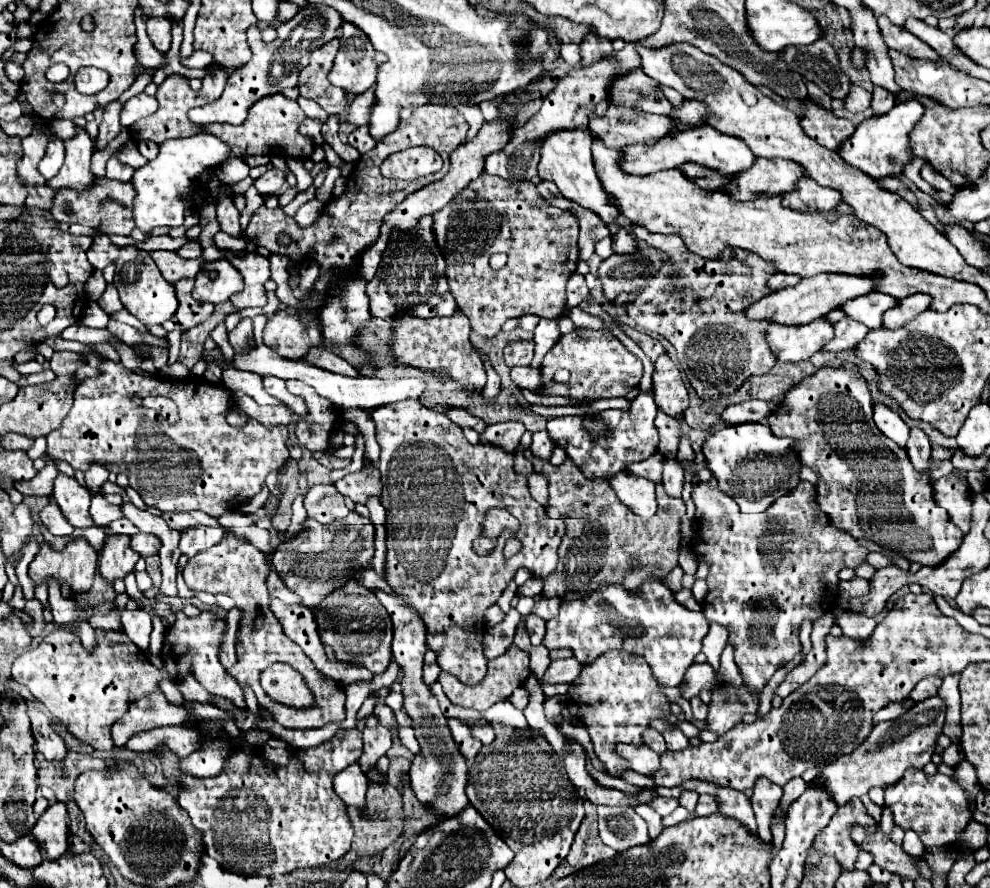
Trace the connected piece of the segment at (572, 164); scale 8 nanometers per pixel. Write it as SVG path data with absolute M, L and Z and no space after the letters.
M589 130L551 132L549 136L543 138L543 144L541 144L539 178L555 182L563 198L573 200L579 206L595 212L607 226L611 226L611 224L617 222L621 212L619 212L619 208L615 204L611 204L607 200L607 194L605 194L599 178L597 178L597 174L595 174L593 156L591 156L591 144L593 144L593 136L591 136Z

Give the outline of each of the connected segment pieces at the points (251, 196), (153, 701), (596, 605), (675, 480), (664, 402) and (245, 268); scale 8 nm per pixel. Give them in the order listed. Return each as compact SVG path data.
M253 185L245 193L245 198L247 205L243 211L243 231L246 230L247 224L249 224L249 220L251 220L255 210L264 204L263 195Z
M155 690L131 704L131 710L113 726L113 742L115 746L125 746L125 742L145 730L161 728L161 726L181 726L187 720L189 712L183 706L173 706L167 702L161 690Z
M661 580L645 584L639 596L629 596L613 584L595 592L585 600L561 604L559 614L546 624L543 644L547 648L567 648L579 664L595 660L607 650L627 650L643 656L653 670L653 676L663 686L679 686L685 670L701 652L701 640L709 630L709 622L701 612L693 612L675 602L673 594Z
M665 458L663 462L663 488L669 496L679 498L683 488L683 470L673 458Z
M661 354L655 360L653 394L655 404L663 408L669 416L685 412L685 408L689 406L689 394L681 380L681 372L667 354Z
M247 252L245 258L229 256L229 262L239 270L239 274L245 280L243 292L239 296L231 298L231 304L235 308L249 308L249 306L265 306L267 304L267 290L265 282L269 280L269 260L261 254Z

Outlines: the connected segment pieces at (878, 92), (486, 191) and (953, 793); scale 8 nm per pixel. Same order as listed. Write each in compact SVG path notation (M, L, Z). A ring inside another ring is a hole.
M875 86L875 90L873 90L873 102L871 102L873 112L875 114L883 114L883 112L889 112L893 106L895 106L895 94L887 92L881 86Z
M483 172L455 200L451 200L451 204L435 212L433 234L447 264L445 278L451 294L457 300L459 310L469 318L473 332L479 336L497 336L503 322L509 318L521 318L525 314L557 318L563 314L567 304L567 280L579 262L579 222L571 212L547 204L539 196L535 184L511 184L499 176L487 176ZM497 252L505 252L509 256L509 262L501 270L493 270L489 266L491 254Z
M909 768L895 784L885 786L883 790L885 806L891 810L895 824L903 830L917 832L925 846L953 846L959 834L971 822L971 810L965 792L951 776L929 776L923 770Z

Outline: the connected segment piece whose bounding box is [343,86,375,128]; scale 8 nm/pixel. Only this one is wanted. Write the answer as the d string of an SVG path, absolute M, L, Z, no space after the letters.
M371 86L367 92L355 96L355 100L351 102L351 110L347 112L347 116L343 118L343 122L353 124L353 126L365 126L367 124L367 116L371 112L375 104L375 86Z

